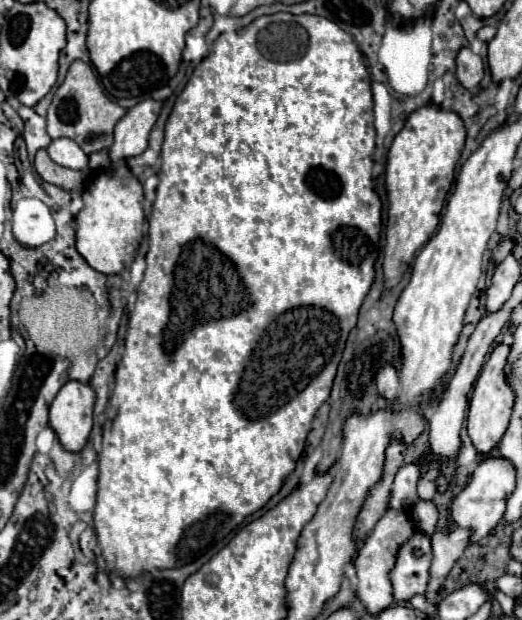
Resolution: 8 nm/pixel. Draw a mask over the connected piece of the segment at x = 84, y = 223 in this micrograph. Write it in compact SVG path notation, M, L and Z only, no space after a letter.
M103 172L89 184L82 198L85 206L75 218L77 250L97 272L119 274L121 270L131 266L139 242L143 238L145 222L145 212L141 204L141 200L145 200L143 186L131 172L121 174L121 178Z

